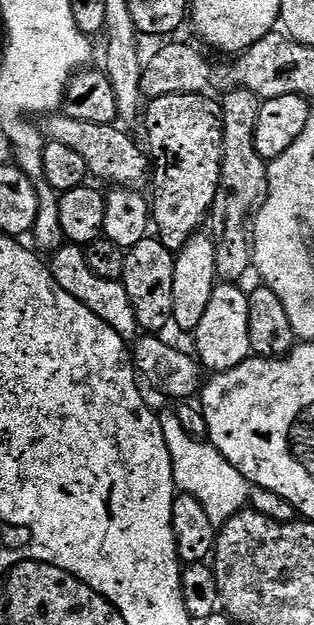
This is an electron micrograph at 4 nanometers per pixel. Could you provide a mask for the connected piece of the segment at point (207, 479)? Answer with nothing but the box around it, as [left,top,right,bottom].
[159,412,251,526]

